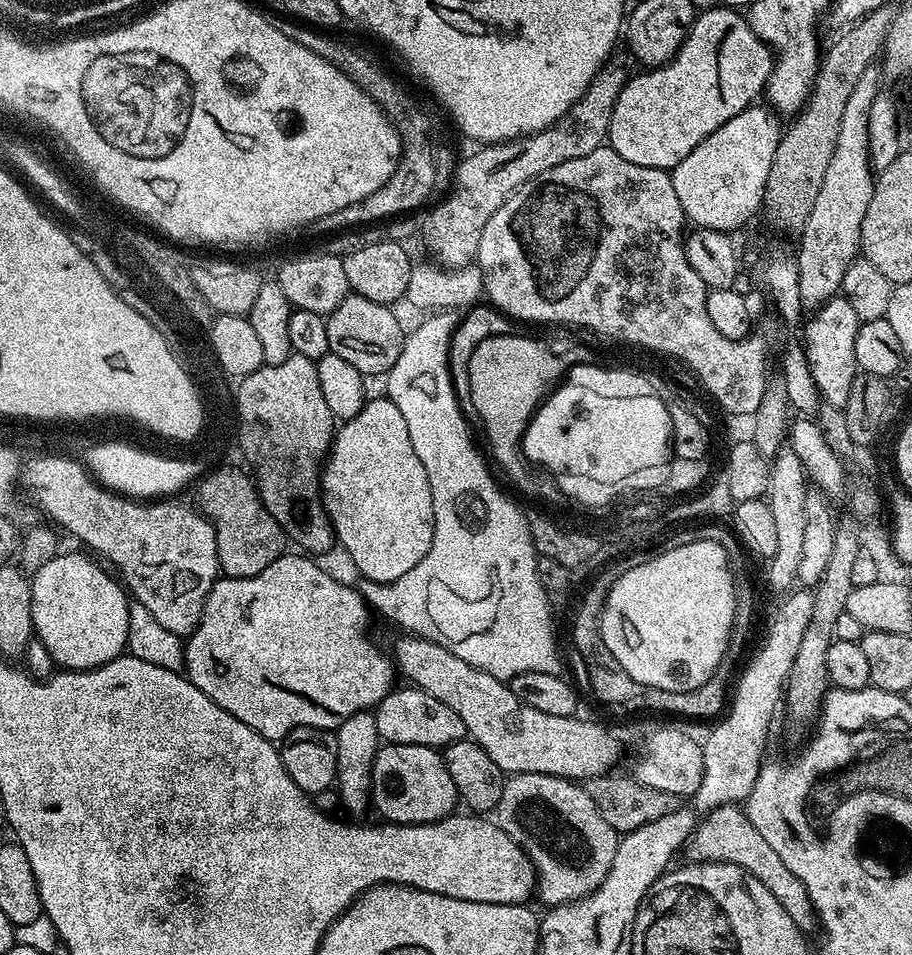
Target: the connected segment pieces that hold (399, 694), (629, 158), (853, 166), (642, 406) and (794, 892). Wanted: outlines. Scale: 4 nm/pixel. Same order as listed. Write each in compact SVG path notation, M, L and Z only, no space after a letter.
M415 686L393 687L374 709L378 734L384 744L409 744L443 750L449 744L465 739L464 723L450 706L438 702L434 694Z
M717 6L703 9L692 22L692 29L682 42L682 46L674 54L674 58L660 68L640 70L625 84L618 94L618 102L614 102L614 114L610 114L607 147L613 148L626 162L634 162L634 166L650 166L671 170L698 146L718 126L730 122L742 110L753 107L756 100L761 99L772 73L774 53L748 24L747 19L737 9Z
M872 63L862 70L854 91L846 100L841 129L833 157L826 166L821 193L801 228L796 261L799 270L800 304L803 309L814 310L841 291L841 280L846 270L860 254L862 221L873 198L874 170L869 162L869 114L874 98L879 96L883 67Z
M559 388L551 393L537 408L528 429L524 431L524 454L533 465L541 464L552 474L569 472L583 474L598 480L619 480L628 472L647 465L659 468L668 464L666 450L672 442L670 414L661 400L600 400L584 388Z
M726 804L709 811L697 823L695 832L686 845L687 852L687 859L692 862L733 864L746 870L754 878L758 878L758 882L762 882L762 886L766 886L766 890L770 890L774 898L778 898L782 910L790 914L794 926L798 926L801 932L808 934L811 933L811 928L817 927L816 911L810 902L806 886L802 886L802 882L788 869L786 862L778 858L777 852L767 844L766 838L758 834L758 830L750 822L748 813L743 807Z

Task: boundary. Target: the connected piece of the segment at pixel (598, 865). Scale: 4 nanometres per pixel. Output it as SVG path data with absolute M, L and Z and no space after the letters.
M533 772L509 775L494 820L518 842L535 866L536 892L545 906L568 904L588 896L610 873L618 833L598 814L598 806L577 781Z

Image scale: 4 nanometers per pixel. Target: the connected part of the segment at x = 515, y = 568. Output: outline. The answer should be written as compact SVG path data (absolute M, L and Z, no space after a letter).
M440 310L429 316L432 317L405 335L402 354L398 354L398 362L394 362L386 374L386 395L398 410L402 410L414 454L422 461L426 478L430 478L430 494L434 498L434 542L430 542L426 558L422 558L410 574L402 574L402 578L389 584L361 579L358 591L369 609L376 611L377 608L386 619L404 628L400 630L434 642L450 650L450 654L458 654L462 662L470 662L470 666L486 670L486 674L494 674L494 678L510 682L518 674L527 672L561 675L560 656L552 637L554 609L542 590L542 582L538 582L538 553L532 541L529 517L524 516L523 510L496 485L488 469L489 461L480 457L472 441L473 429L460 413L460 404L452 389L448 347L452 331L456 329L457 313Z

